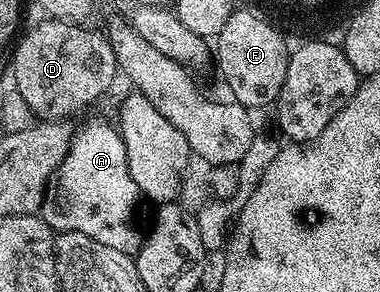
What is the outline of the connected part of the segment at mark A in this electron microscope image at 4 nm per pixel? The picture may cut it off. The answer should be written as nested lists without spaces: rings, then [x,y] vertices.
[[[91,122],[83,131],[76,133],[67,147],[67,154],[59,163],[57,183],[59,182],[59,222],[63,230],[76,230],[85,236],[93,236],[97,244],[117,248],[117,252],[129,255],[139,253],[141,230],[135,227],[135,205],[141,202],[137,184],[129,176],[129,164],[125,156],[125,144],[118,129],[107,122]]]

